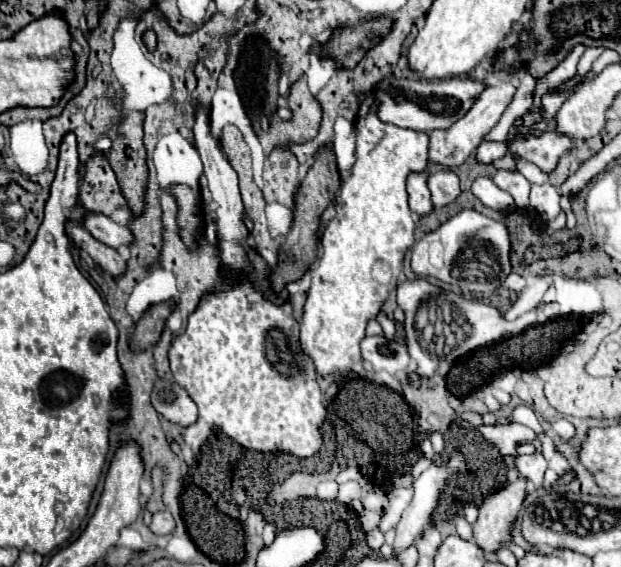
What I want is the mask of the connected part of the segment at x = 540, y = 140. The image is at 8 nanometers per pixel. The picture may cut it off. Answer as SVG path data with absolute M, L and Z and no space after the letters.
M540 107L538 111L526 111L522 115L522 123L516 127L514 137L508 143L506 155L496 159L492 165L496 169L506 169L506 171L516 171L516 159L522 157L534 165L538 165L542 171L550 173L558 159L572 149L574 141L556 131L556 119L552 119L542 135L532 133L532 125L544 117L544 109Z

